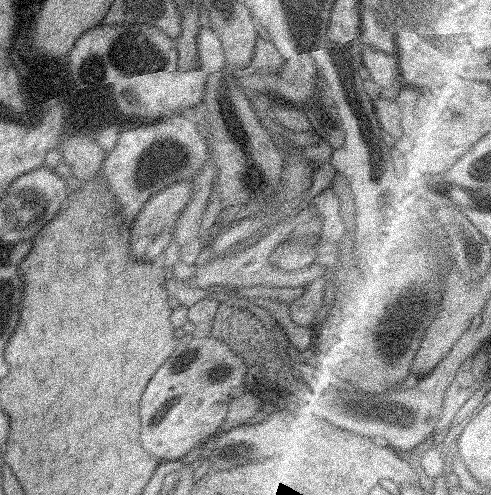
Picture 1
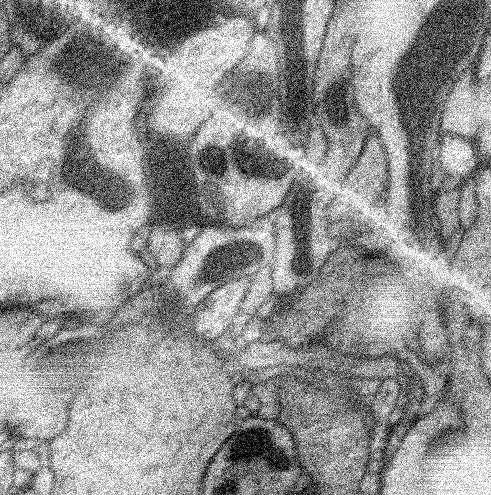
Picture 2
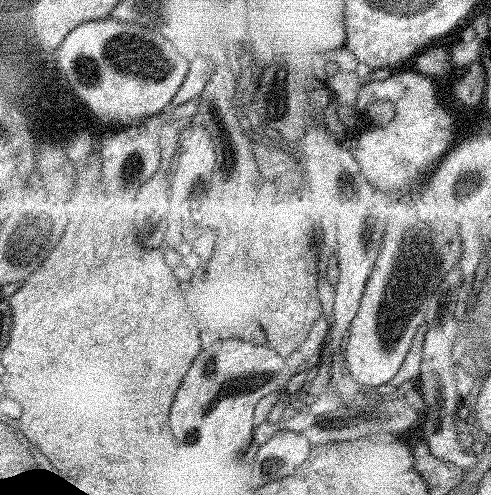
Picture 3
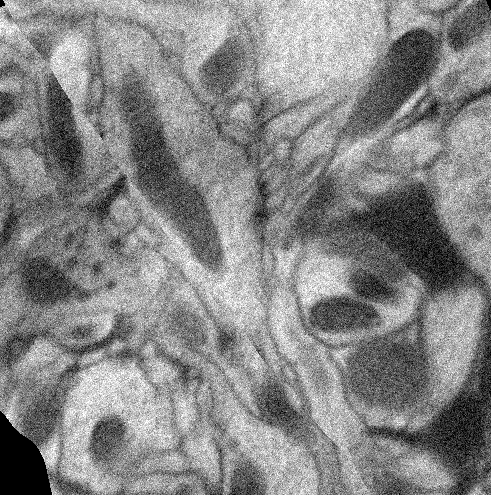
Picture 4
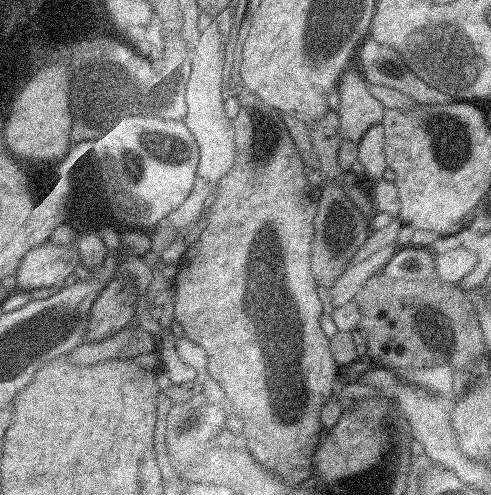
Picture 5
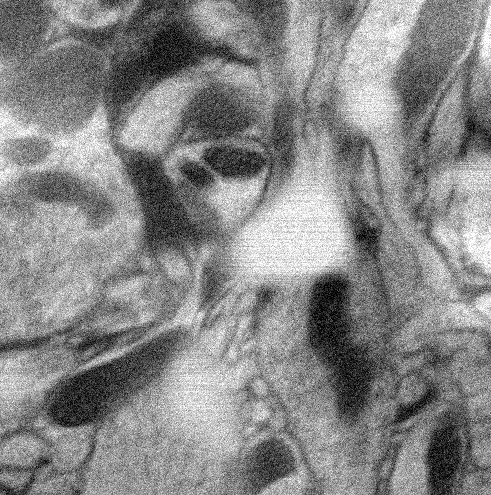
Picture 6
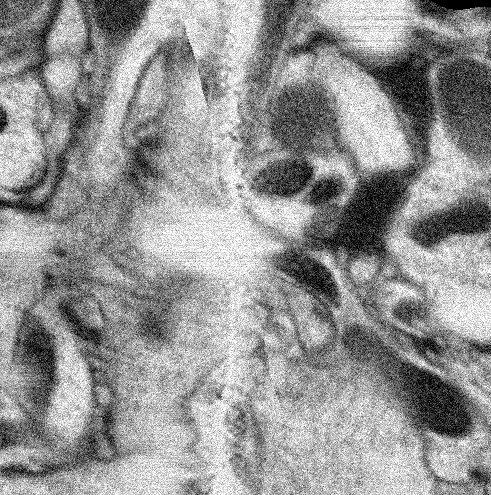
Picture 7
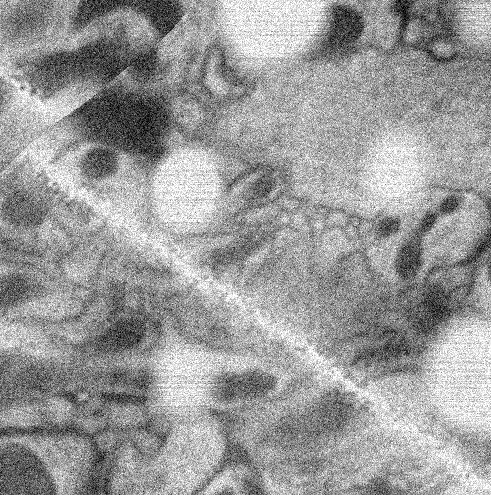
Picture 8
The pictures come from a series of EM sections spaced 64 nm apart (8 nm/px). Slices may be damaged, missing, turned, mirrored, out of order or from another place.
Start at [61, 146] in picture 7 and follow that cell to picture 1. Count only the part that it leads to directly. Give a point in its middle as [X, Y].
[388, 112]

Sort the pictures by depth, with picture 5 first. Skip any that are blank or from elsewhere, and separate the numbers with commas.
5, 4, 6, 7, 2, 1, 8, 3

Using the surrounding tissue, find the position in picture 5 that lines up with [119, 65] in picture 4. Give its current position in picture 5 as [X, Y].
[297, 430]

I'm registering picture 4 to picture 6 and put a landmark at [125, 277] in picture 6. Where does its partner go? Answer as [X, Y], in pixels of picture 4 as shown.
[437, 159]

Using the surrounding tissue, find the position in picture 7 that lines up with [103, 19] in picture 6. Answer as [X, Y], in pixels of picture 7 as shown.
[440, 26]

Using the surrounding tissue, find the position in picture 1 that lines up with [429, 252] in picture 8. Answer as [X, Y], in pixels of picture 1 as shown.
[210, 395]

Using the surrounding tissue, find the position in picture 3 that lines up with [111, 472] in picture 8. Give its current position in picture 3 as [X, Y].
[397, 74]

